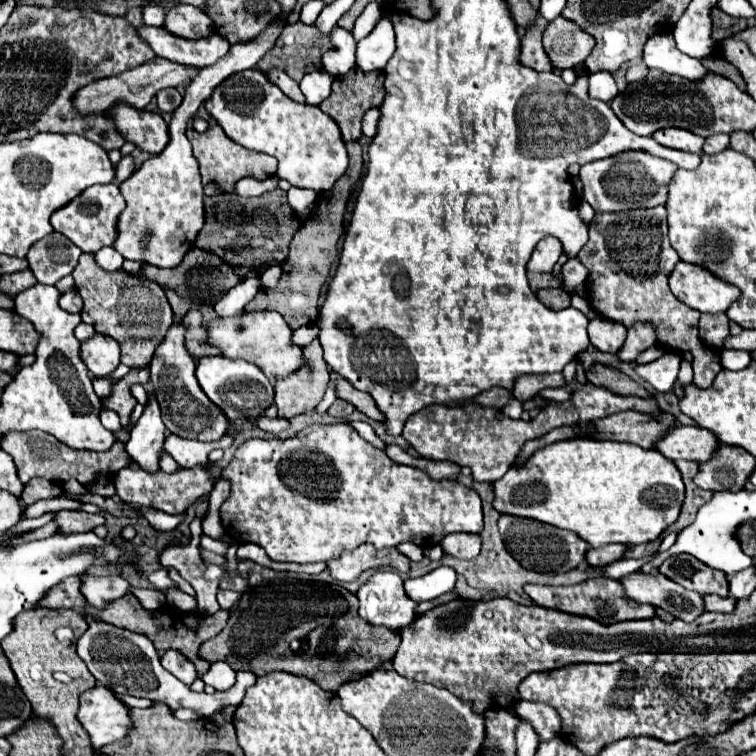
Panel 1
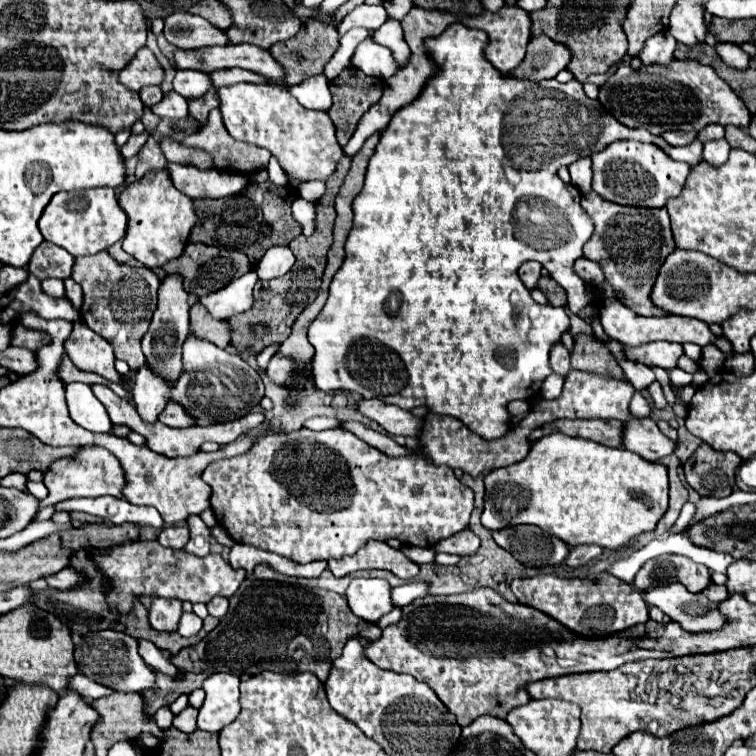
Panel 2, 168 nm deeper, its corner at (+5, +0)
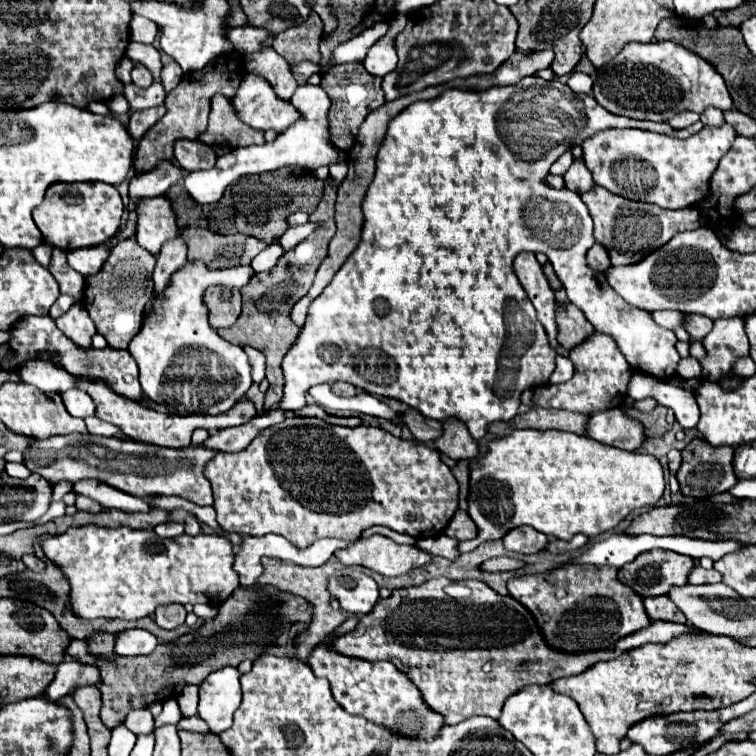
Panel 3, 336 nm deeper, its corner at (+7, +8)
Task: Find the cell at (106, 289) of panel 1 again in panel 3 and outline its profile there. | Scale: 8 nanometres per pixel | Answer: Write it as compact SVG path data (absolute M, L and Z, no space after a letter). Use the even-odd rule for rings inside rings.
M136 239L120 241L110 247L110 255L102 269L96 275L86 277L84 299L82 305L90 313L90 319L96 323L96 331L108 341L114 349L128 349L130 341L142 327L144 311L154 299L154 283L152 271L156 265L156 257L142 249Z

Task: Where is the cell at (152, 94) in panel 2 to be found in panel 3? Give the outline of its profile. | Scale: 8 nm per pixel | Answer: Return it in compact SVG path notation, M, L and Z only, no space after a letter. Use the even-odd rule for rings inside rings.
M138 63L138 65L134 67L134 71L132 71L132 83L138 85L140 89L146 89L146 87L152 85L152 73L150 73L144 65Z

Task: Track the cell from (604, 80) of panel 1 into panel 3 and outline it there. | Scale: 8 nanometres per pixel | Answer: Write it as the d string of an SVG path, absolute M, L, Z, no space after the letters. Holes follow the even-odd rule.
M574 71L566 83L568 83L568 87L572 87L574 93L588 93L588 95L590 95L590 89L592 89L592 79L590 79L590 75Z

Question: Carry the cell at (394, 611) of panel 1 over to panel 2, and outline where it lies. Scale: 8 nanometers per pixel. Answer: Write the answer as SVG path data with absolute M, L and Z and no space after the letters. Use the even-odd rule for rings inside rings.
M352 579L346 591L352 613L368 623L378 621L392 611L390 585L384 579Z

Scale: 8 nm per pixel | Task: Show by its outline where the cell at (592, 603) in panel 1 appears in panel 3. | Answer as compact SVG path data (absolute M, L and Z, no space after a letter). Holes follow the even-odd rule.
M564 565L546 573L512 577L508 587L508 593L532 611L546 643L566 653L606 649L620 637L650 625L642 599L634 589L618 581L618 569L614 567Z

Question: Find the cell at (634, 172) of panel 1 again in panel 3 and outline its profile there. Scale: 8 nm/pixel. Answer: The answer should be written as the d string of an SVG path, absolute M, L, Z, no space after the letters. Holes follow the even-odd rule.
M728 123L722 127L704 127L684 141L638 129L606 129L588 137L582 149L584 163L596 185L626 199L654 203L664 209L684 209L702 197L710 175L734 139L736 131Z

